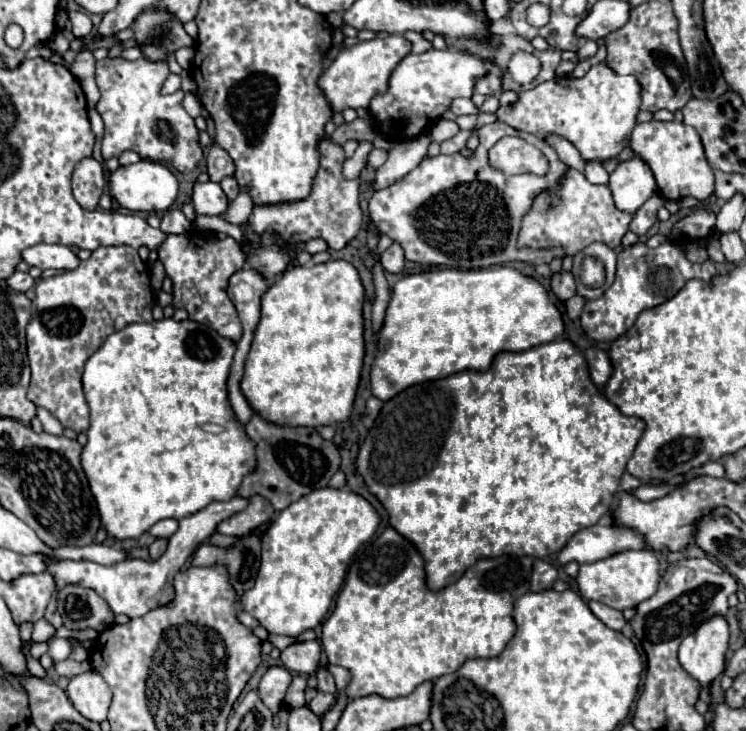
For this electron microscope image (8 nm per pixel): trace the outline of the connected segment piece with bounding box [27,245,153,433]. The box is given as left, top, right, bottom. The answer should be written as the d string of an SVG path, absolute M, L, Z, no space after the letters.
M127 245L99 247L87 261L75 269L35 285L35 299L31 301L31 321L27 325L27 355L31 367L31 383L27 397L45 407L61 421L81 433L89 427L89 409L81 389L83 365L95 349L115 329L129 323L149 323L153 307L153 291L149 269L137 255L137 249Z

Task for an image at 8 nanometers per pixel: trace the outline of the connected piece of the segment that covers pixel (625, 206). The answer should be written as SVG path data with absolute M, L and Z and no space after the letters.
M633 157L625 163L619 163L611 173L609 187L615 199L615 205L625 213L637 213L639 207L657 191L651 169L645 161Z

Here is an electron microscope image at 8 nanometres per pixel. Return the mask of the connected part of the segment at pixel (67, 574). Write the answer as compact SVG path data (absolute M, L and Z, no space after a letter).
M233 497L229 501L213 501L211 505L207 505L205 509L185 517L179 521L179 529L177 533L171 537L171 543L167 547L167 551L163 553L161 559L157 561L143 561L143 559L125 559L117 565L111 565L111 567L105 567L105 565L97 565L97 563L91 563L91 561L61 561L59 565L51 565L51 569L47 569L53 577L55 577L55 591L51 597L51 600L47 606L45 612L45 619L55 625L55 629L60 628L63 625L63 620L59 612L57 611L57 591L59 591L59 585L67 585L67 581L71 583L77 583L77 585L83 585L83 587L91 587L97 591L97 595L101 595L107 603L109 603L109 609L113 611L113 615L119 615L119 613L125 613L129 617L141 617L145 615L147 611L155 609L155 605L163 605L171 599L171 581L173 581L173 575L185 565L185 561L193 555L193 551L209 539L209 535L215 531L215 527L219 525L219 521L239 513L241 509L247 507L247 499L241 499L241 497Z

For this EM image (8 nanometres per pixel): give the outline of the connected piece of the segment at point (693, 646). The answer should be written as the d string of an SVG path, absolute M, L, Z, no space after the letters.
M711 617L679 647L681 667L707 689L723 673L725 653L729 647L729 627L725 617Z

